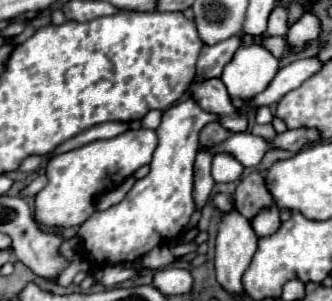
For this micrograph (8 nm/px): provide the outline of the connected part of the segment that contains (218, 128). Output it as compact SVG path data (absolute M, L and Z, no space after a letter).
M213 121L201 129L199 143L201 143L201 147L213 147L213 145L223 143L227 139L227 135L229 135L229 131L221 123Z

